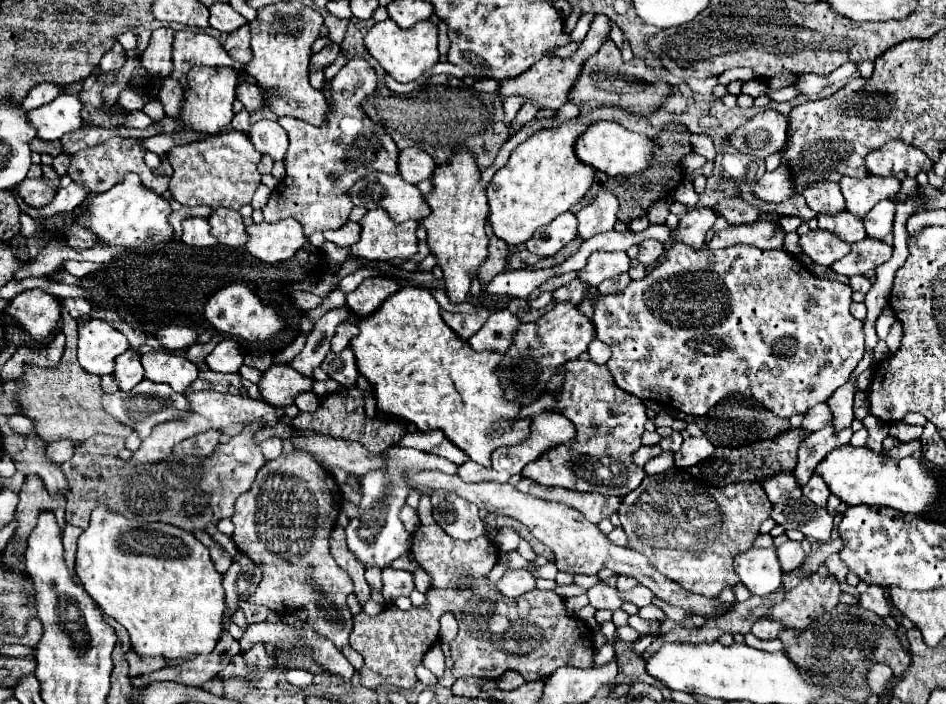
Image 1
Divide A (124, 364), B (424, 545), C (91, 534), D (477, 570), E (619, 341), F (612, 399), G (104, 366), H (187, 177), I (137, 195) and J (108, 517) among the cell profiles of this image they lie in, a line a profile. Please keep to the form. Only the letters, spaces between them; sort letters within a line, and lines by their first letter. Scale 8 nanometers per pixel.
A
B D
C J
E
F
G
H
I

